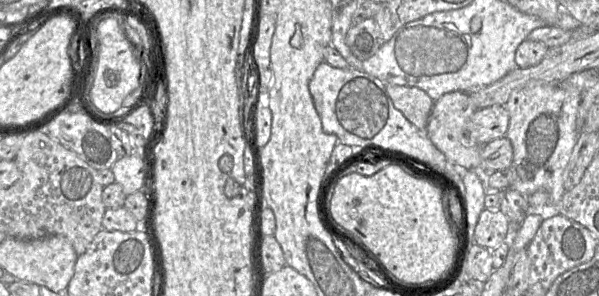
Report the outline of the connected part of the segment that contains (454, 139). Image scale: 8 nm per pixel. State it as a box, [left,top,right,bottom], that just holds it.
[425,91,481,170]

